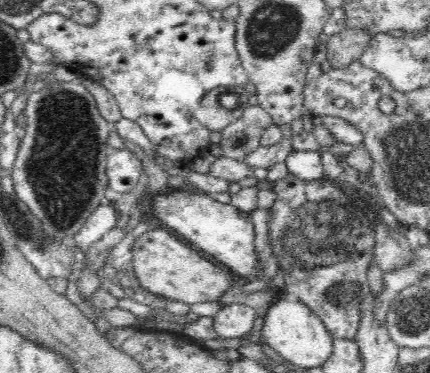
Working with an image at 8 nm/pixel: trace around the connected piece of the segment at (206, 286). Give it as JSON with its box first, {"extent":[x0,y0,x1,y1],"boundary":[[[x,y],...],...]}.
{"extent":[132,228,233,305],"boundary":[[[157,228],[141,234],[136,238],[132,251],[132,267],[138,278],[135,285],[165,299],[185,302],[188,305],[217,302],[229,288],[233,287],[231,275],[167,230]]]}

